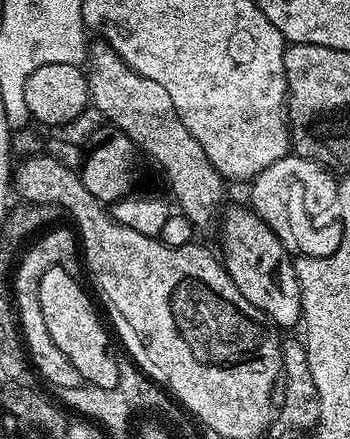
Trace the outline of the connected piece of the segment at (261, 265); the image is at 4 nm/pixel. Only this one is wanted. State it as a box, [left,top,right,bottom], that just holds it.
[220,208,302,330]

